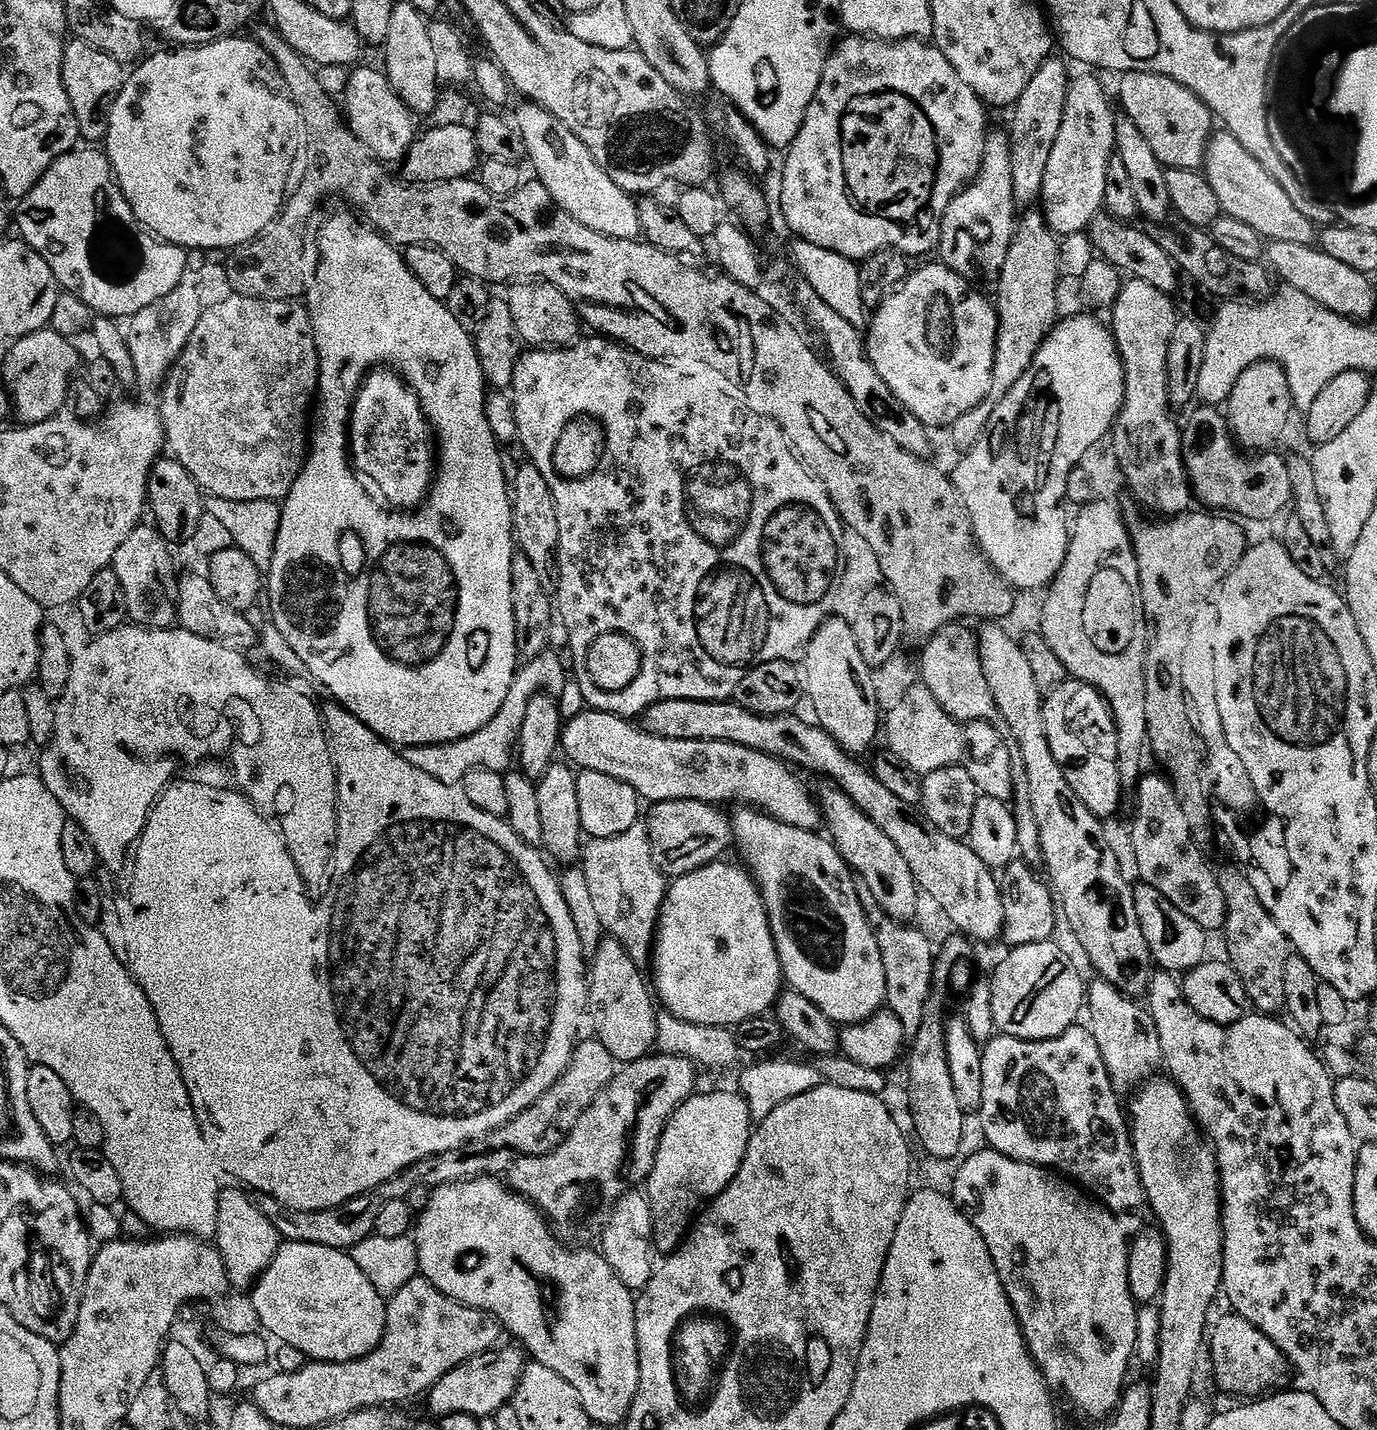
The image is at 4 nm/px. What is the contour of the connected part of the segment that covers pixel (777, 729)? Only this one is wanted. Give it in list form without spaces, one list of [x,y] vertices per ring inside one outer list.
[[[663,700],[651,704],[639,717],[638,724],[644,731],[662,738],[729,740],[759,752],[767,752],[793,765],[801,764],[804,768],[821,772],[826,778],[829,774],[838,774],[838,758],[847,758],[849,755],[829,732],[815,723],[812,725],[799,720],[796,714],[760,716],[740,704],[724,700]]]

